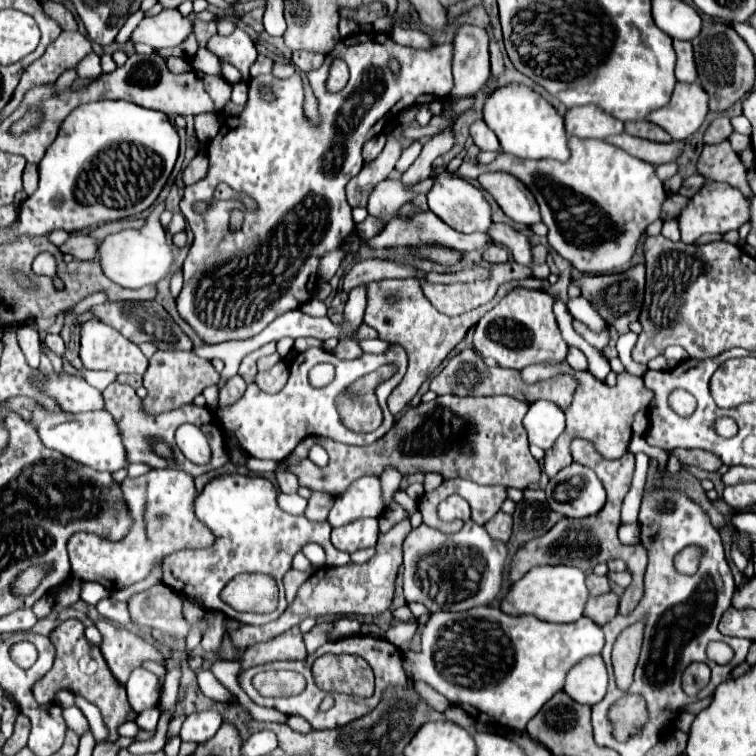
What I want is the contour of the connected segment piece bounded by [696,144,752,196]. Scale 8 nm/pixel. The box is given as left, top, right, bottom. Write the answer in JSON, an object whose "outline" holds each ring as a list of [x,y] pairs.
{"outline":[[[706,144],[702,156],[698,158],[696,172],[706,180],[726,182],[738,188],[744,196],[752,196],[752,190],[746,182],[746,168],[730,144]]]}

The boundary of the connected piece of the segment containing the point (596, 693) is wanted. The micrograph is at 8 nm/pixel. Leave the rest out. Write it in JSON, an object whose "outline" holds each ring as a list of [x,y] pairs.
{"outline":[[[596,654],[582,658],[578,664],[570,668],[564,682],[564,692],[580,704],[594,706],[604,698],[606,686],[608,686],[606,666],[602,656]]]}

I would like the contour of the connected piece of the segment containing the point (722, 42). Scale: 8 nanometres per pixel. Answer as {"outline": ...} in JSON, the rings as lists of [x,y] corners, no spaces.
{"outline":[[[710,22],[702,24],[700,34],[692,40],[696,70],[698,70],[698,84],[706,90],[710,98],[710,108],[728,108],[730,102],[726,100],[740,100],[750,94],[754,86],[754,58],[746,42],[730,28],[726,22]]]}

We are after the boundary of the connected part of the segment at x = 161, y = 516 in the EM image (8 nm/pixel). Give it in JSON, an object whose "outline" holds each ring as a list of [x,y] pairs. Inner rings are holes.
{"outline":[[[176,468],[150,470],[144,476],[126,478],[122,482],[122,496],[134,518],[134,526],[124,540],[112,542],[88,532],[78,532],[68,540],[68,556],[76,578],[98,582],[108,590],[112,590],[112,586],[120,590],[146,578],[158,558],[184,548],[206,548],[212,544],[212,532],[208,532],[194,514],[196,488],[190,474]],[[140,494],[146,494],[146,508],[142,514]]]}

